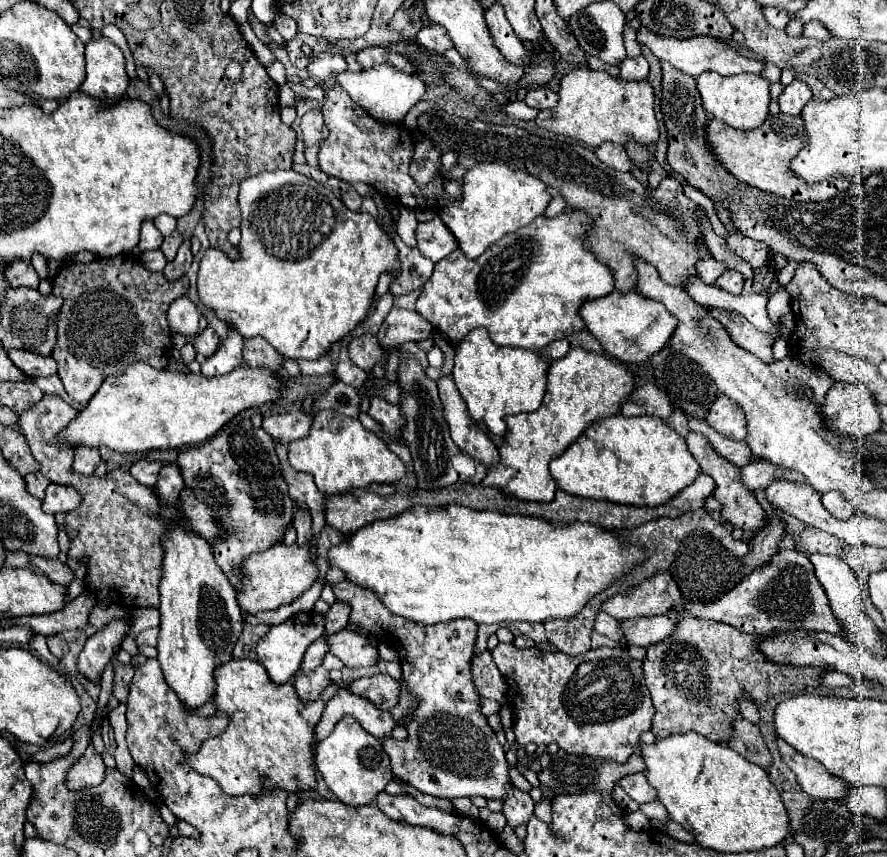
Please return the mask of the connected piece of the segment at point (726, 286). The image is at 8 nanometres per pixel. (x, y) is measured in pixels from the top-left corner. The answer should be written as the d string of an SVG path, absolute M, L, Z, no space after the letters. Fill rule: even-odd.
M725 270L725 272L717 278L715 284L717 284L719 288L731 292L731 294L741 294L743 282L745 282L745 278L743 278L741 272L737 272L737 270Z

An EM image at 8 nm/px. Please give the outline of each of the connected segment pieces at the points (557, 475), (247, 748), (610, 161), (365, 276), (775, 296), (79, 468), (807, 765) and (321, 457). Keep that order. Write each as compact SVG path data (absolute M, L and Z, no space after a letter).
M621 414L609 416L587 428L563 454L551 460L551 474L563 492L591 500L609 500L619 504L635 506L655 506L673 498L677 492L695 482L699 474L699 464L691 456L685 440L675 434L663 418L655 416L633 416L625 418Z
M249 658L231 660L215 670L217 692L213 700L219 712L231 716L227 730L201 744L197 754L191 754L191 766L205 776L215 778L227 794L259 796L267 790L285 790L301 794L317 788L313 768L313 732L321 720L325 704L335 694L335 686L321 692L319 700L305 704L291 682L275 684L259 662Z
M603 142L597 150L595 150L595 154L597 154L597 158L603 162L603 164L607 164L607 166L611 166L611 168L615 168L615 170L631 170L633 168L633 162L631 162L631 158L627 156L627 152L625 152L625 148L621 146L621 144L613 144L613 142Z
M275 170L275 172L263 172L259 176L247 178L241 182L241 192L239 192L239 206L243 212L243 224L241 224L241 258L239 260L229 260L219 248L207 248L203 254L203 260L199 264L199 280L197 280L197 288L199 288L199 296L201 302L209 308L215 310L215 314L227 322L237 326L237 330L249 338L249 336L263 336L281 356L285 358L293 358L293 360L317 360L323 354L327 354L331 350L331 346L335 342L339 342L343 336L347 336L351 330L355 330L369 314L373 296L375 296L375 286L377 280L383 272L389 274L399 274L401 272L401 262L399 262L399 250L397 246L389 240L389 236L381 230L381 226L377 224L377 220L367 214L367 212L351 212L339 198L333 196L333 192L325 186L321 186L319 182L297 174L295 170Z
M777 286L777 290L771 294L771 298L769 298L769 304L767 304L769 318L771 318L775 324L779 324L779 318L781 318L781 314L789 314L789 312L791 312L791 308L789 308L789 302L791 302L791 298L787 296L785 288L783 288L783 286Z
M81 446L75 450L75 462L73 462L73 470L77 474L83 476L91 476L97 468L97 464L101 462L99 456L99 448L89 448L89 446Z
M777 738L781 756L785 764L795 772L799 786L813 796L813 800L843 800L849 794L849 784L825 770L823 764L819 764L813 758L803 756L795 748L791 748L785 740Z
M321 410L311 424L309 436L289 444L289 462L293 468L311 474L325 496L345 494L353 488L367 488L369 484L393 484L407 470L403 460L375 432L365 430L357 418L343 416L335 410Z

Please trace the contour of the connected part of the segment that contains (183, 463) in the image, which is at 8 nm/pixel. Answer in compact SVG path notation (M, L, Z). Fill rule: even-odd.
M239 420L221 428L205 444L181 452L177 464L185 486L195 492L197 500L213 508L213 516L223 524L223 540L213 546L215 562L229 582L239 588L243 582L237 570L239 564L249 554L263 552L281 542L283 528L295 512L295 502L289 498L287 484L281 476L275 444L263 428L253 428L251 420Z

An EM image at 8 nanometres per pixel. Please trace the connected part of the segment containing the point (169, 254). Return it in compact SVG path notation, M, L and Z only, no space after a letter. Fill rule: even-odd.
M175 230L171 236L167 236L167 238L163 240L163 244L161 244L161 252L165 254L165 258L167 258L167 260L175 258L177 248L181 246L181 242L183 242L183 238L181 238L181 234L179 234L177 230Z

